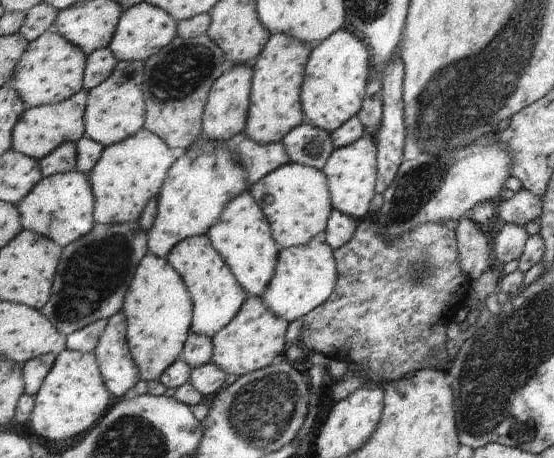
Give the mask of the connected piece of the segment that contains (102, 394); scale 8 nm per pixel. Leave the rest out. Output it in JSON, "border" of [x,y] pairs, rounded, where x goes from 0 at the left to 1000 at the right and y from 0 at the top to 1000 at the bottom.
{"border":[[[121,760],[105,775],[63,869],[56,917],[60,939],[72,954],[112,965],[164,939],[195,900],[202,858],[188,834],[171,771],[150,771]]]}

